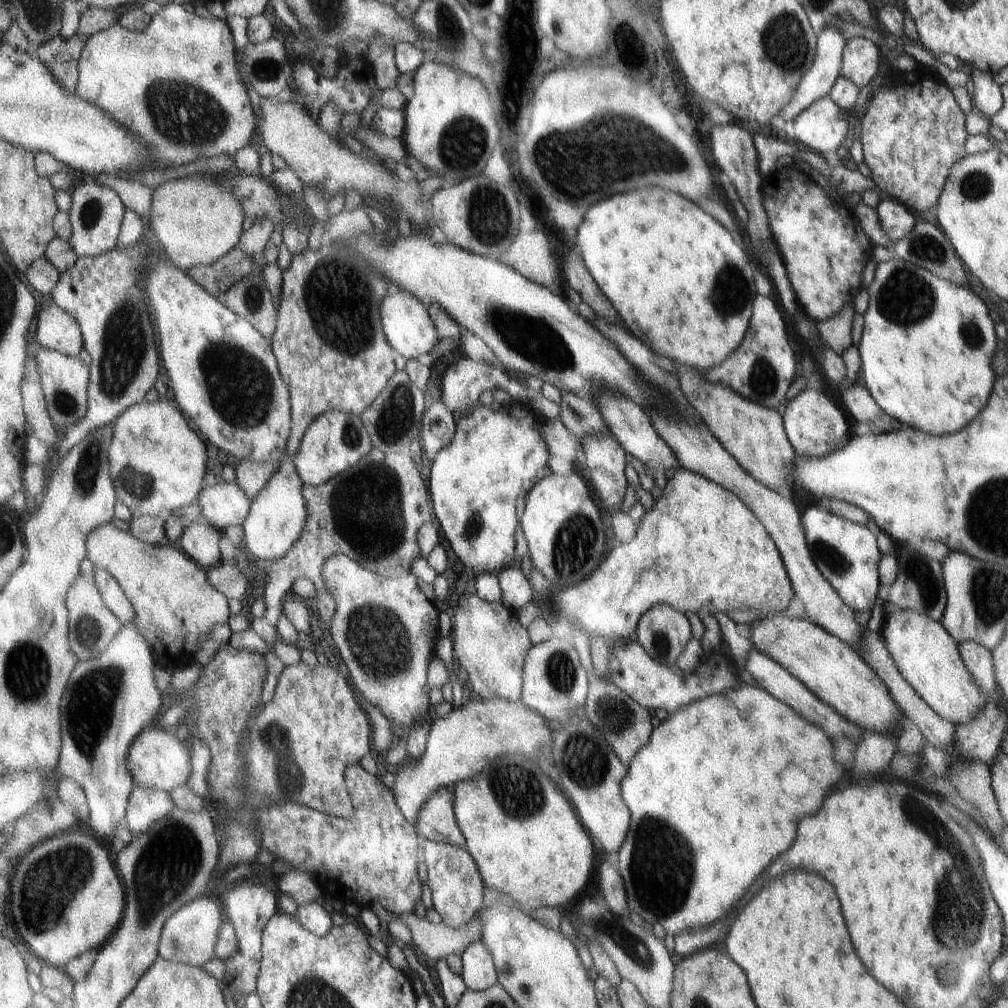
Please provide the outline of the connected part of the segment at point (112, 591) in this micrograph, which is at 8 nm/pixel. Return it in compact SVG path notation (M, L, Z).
M96 568L93 576L97 578L98 586L101 587L110 610L114 610L114 614L118 614L118 618L122 618L125 625L134 622L138 616L138 608L134 606L133 599L126 594L122 582L106 568Z

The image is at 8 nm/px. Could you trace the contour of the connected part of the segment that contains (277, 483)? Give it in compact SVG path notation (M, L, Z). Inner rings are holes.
M291 456L280 463L278 472L268 486L254 499L253 509L244 524L247 547L255 558L280 560L301 541L311 520L309 504L305 498L305 482Z

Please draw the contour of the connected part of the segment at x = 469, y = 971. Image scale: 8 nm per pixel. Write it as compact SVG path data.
M476 941L462 955L464 974L472 990L485 991L500 984L499 972L492 952L483 941Z

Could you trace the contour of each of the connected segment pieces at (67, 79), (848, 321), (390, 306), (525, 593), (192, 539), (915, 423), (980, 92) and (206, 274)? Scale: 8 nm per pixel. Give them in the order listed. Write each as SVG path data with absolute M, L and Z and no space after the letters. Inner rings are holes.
M80 32L74 38L62 38L57 36L53 41L46 42L39 48L39 57L54 71L58 82L70 91L70 94L78 94L80 84L80 61L88 38Z
M846 305L836 316L825 321L814 321L820 338L839 355L853 345L851 330L854 314L855 308Z
M392 292L382 304L382 320L390 342L401 355L409 360L428 360L428 354L440 342L440 332L433 315L430 314L428 304L425 304L417 295L409 292Z
M520 565L506 567L499 574L503 588L503 603L515 613L522 610L526 604L535 602L536 590L530 583L529 576Z
M190 521L179 545L192 558L211 570L222 564L220 542L223 536L224 532L213 524L206 521Z
M892 245L888 247L892 258L886 262L878 263L876 268L876 276L874 282L870 284L867 292L870 296L870 306L865 309L864 329L862 330L862 337L857 344L860 360L862 360L862 376L864 376L864 385L872 398L878 403L888 416L896 418L904 426L915 428L924 432L924 434L931 434L932 436L942 436L945 434L954 434L962 430L971 420L974 420L978 413L987 405L990 398L997 374L992 368L992 358L996 354L998 348L998 337L994 331L995 323L990 319L990 312L988 306L976 296L972 294L972 290L967 286L958 286L954 282L942 280L936 274L928 272L925 268L916 266L915 264L906 262L894 252Z
M975 67L970 77L974 82L974 97L971 98L972 106L988 119L992 118L1003 108L1004 98L1000 86L994 81L990 73L982 72Z
M238 246L222 258L221 261L211 265L197 266L189 271L190 276L201 283L206 290L224 303L226 294L242 280L252 278L254 274L263 274L267 265L265 254L248 256Z

